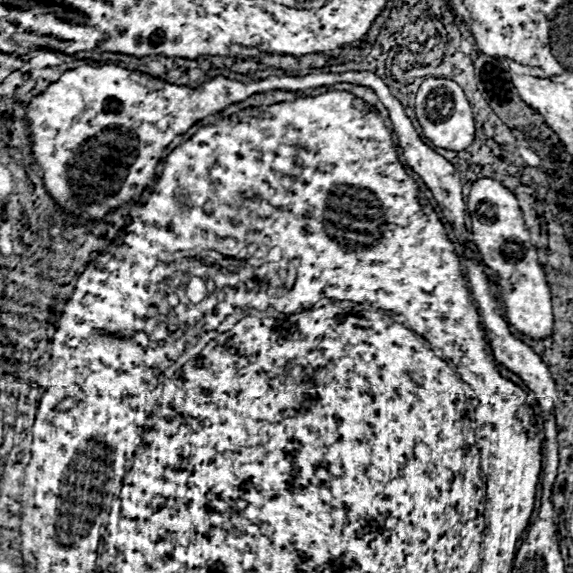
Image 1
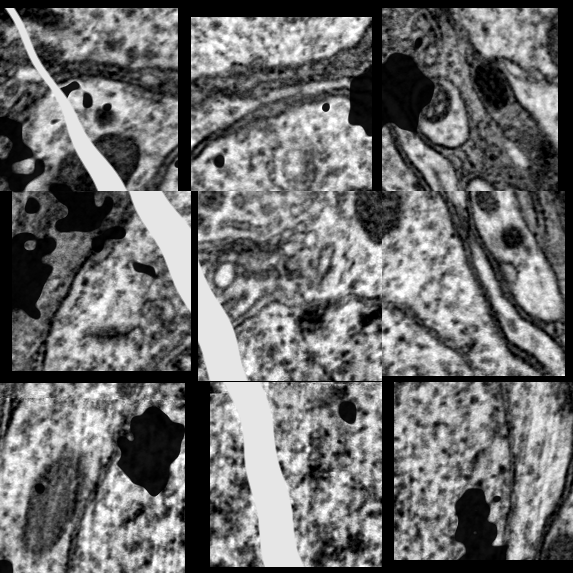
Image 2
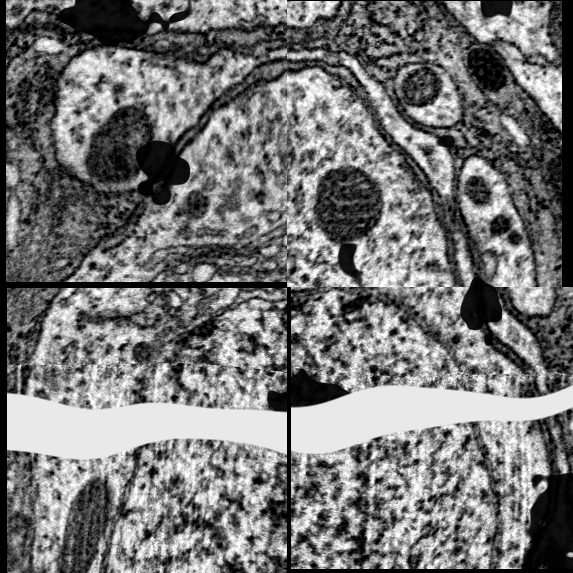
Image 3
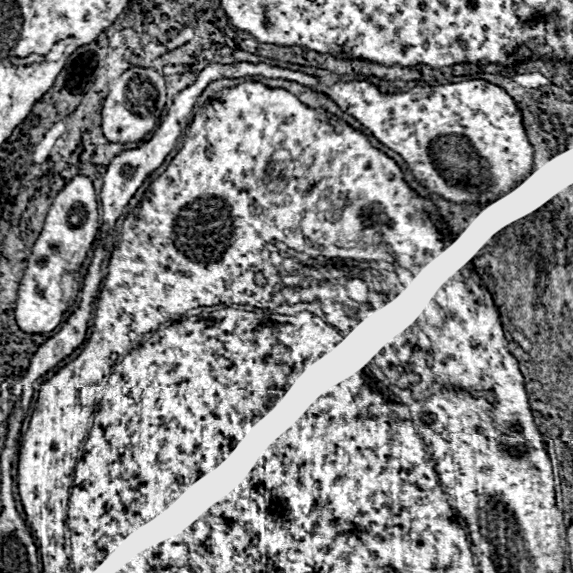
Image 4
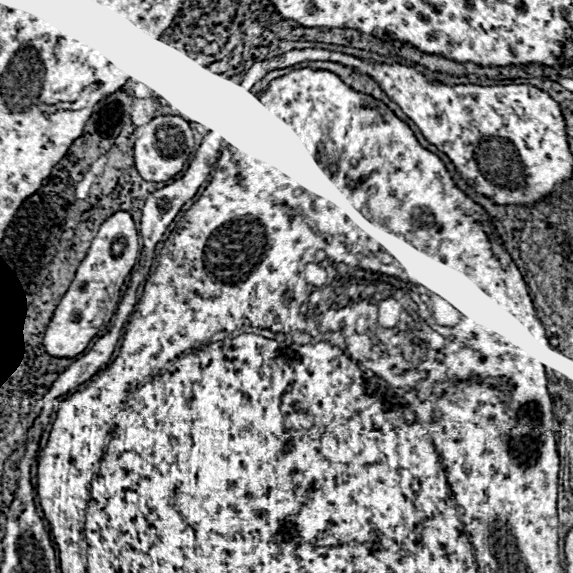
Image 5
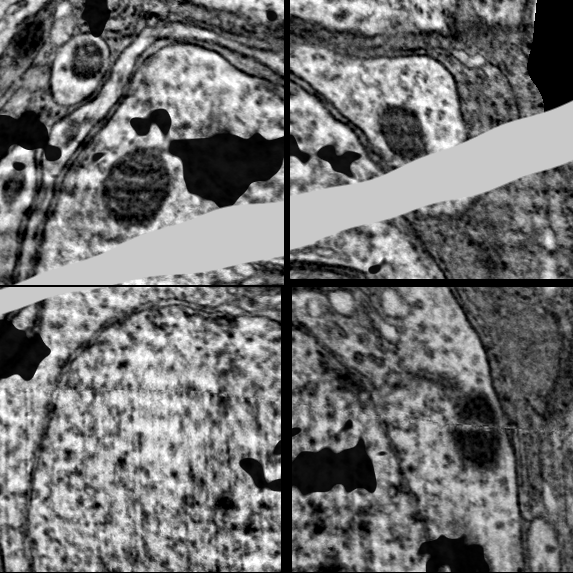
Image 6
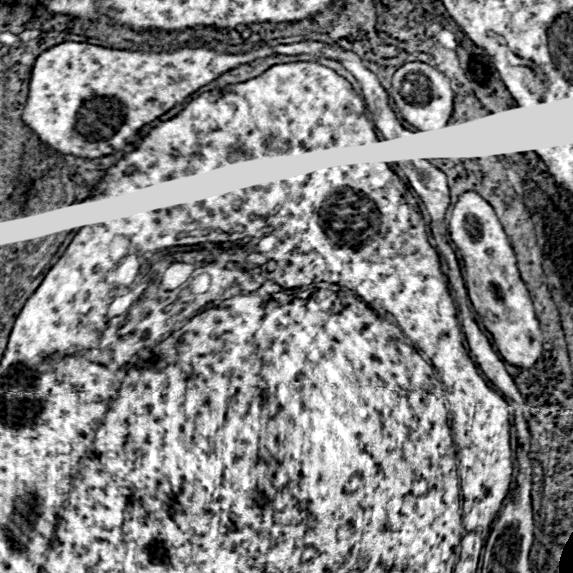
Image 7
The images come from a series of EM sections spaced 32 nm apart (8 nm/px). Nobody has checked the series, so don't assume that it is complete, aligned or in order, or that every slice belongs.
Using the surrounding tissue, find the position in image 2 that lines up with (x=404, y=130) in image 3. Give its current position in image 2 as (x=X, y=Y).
(x=418, y=148)

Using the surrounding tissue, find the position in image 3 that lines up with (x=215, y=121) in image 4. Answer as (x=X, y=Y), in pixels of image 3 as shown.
(x=343, y=103)

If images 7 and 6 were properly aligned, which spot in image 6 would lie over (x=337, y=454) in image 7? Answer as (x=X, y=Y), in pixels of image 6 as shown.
(x=158, y=452)

